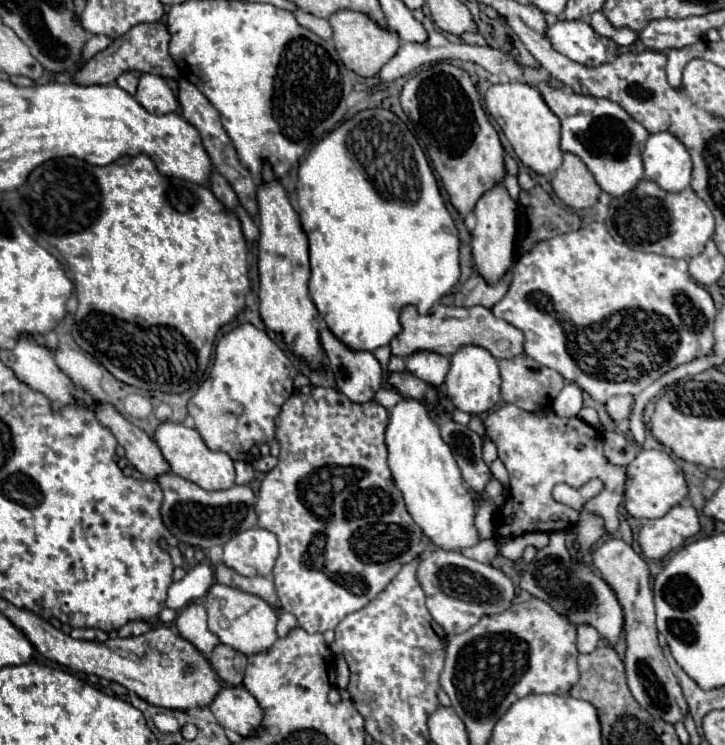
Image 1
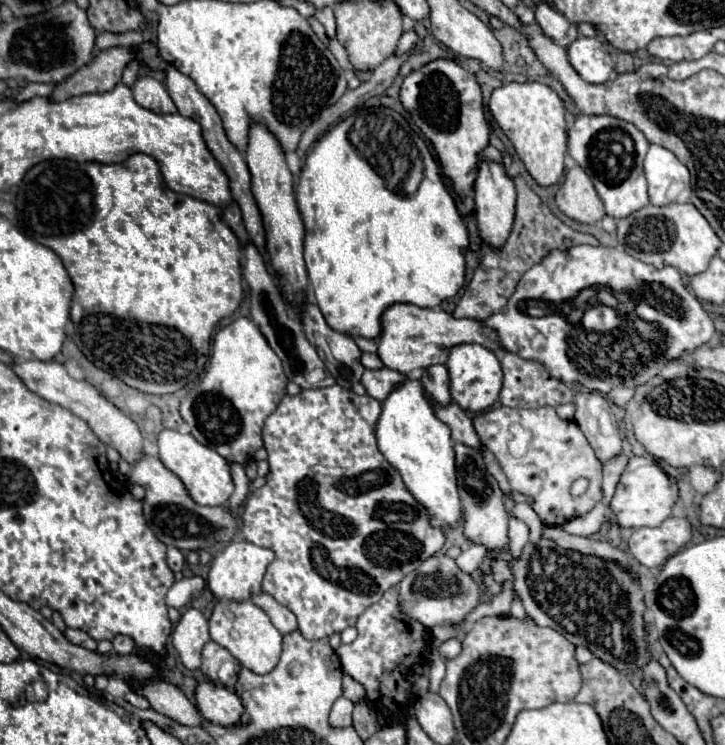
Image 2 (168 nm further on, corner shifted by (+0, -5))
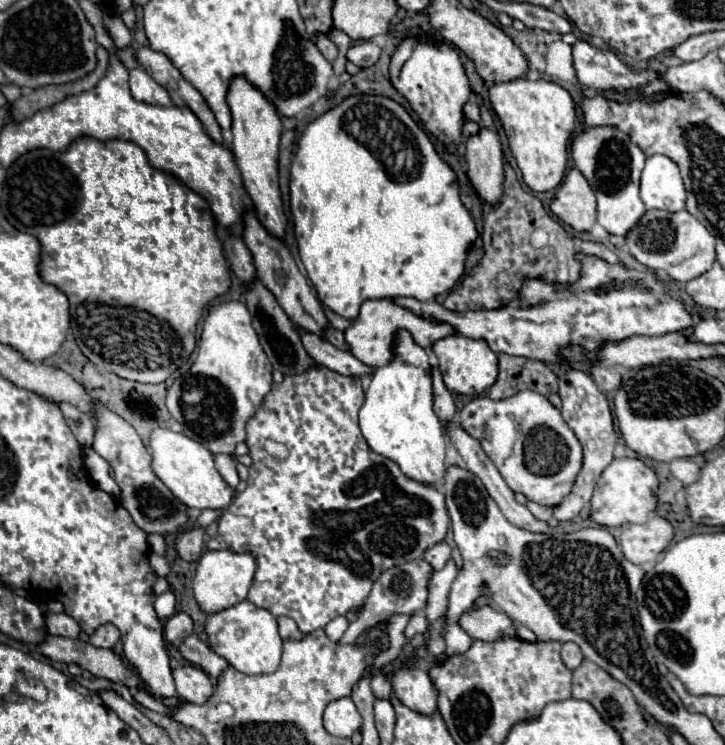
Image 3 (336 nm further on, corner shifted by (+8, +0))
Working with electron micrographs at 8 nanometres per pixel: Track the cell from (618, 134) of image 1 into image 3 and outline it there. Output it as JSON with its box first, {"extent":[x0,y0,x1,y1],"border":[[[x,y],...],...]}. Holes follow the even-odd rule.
{"extent":[570,125,646,235],"border":[[[612,125],[584,129],[572,139],[570,151],[574,165],[582,171],[598,199],[598,223],[608,233],[626,235],[646,211],[640,199],[640,171],[644,167],[646,155],[636,143],[632,143],[628,133]]]}

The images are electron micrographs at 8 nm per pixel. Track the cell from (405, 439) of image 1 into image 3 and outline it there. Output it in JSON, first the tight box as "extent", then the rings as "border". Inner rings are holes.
{"extent":[360,331,446,487],"border":[[[400,331],[396,337],[394,361],[390,365],[378,367],[372,373],[370,387],[366,391],[366,401],[360,409],[360,429],[362,429],[362,435],[368,441],[370,449],[374,453],[380,453],[382,457],[392,459],[408,479],[414,479],[414,481],[420,481],[420,483],[432,485],[432,487],[436,487],[442,481],[442,477],[446,473],[446,465],[444,465],[446,441],[444,441],[444,425],[432,409],[430,363],[428,363],[426,351],[420,345],[416,345],[412,341],[410,333],[406,333],[406,331]]]}

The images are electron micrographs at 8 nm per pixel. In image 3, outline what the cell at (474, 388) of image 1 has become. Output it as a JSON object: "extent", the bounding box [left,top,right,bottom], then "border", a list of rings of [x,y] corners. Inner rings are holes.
{"extent":[432,335,498,397],"border":[[[450,335],[450,337],[436,341],[432,345],[432,351],[436,353],[436,357],[440,361],[440,371],[442,371],[444,383],[452,393],[470,395],[470,397],[484,395],[498,377],[498,357],[488,347],[486,341],[474,341],[474,339],[468,339],[462,335]]]}

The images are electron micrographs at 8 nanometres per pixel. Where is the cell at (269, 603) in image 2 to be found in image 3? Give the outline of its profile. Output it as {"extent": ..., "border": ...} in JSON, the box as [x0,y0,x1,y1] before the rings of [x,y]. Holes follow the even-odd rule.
{"extent":[278,617,304,639],"border":[[[278,617],[278,627],[280,627],[282,639],[302,639],[304,637],[304,633],[300,633],[300,629],[290,617]]]}

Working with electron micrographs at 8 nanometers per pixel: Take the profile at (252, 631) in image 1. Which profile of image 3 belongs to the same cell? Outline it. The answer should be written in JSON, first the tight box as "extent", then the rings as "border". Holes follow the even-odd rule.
{"extent":[204,601,282,675],"border":[[[240,601],[234,607],[208,615],[204,629],[208,633],[210,647],[218,655],[222,655],[232,667],[236,667],[246,675],[272,673],[280,665],[282,637],[278,635],[276,617],[270,611],[260,609],[250,601]]]}

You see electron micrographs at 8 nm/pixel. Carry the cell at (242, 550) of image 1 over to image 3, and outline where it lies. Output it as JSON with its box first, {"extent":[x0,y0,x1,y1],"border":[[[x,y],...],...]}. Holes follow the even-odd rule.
{"extent":[194,549,256,615],"border":[[[230,549],[206,551],[198,561],[198,569],[194,577],[194,597],[202,607],[202,611],[210,615],[244,601],[252,585],[254,571],[256,571],[256,559],[252,553],[236,553]]]}

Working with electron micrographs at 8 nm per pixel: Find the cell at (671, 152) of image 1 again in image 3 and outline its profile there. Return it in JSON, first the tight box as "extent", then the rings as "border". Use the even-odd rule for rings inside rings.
{"extent":[640,155,686,209],"border":[[[664,155],[648,157],[640,181],[640,197],[648,209],[684,209],[686,189],[678,165]]]}

